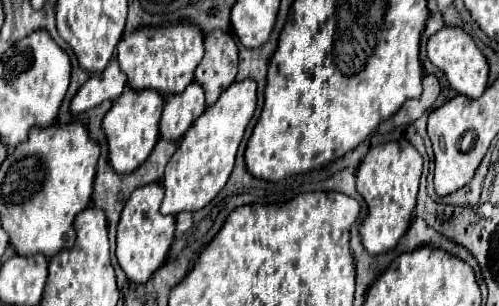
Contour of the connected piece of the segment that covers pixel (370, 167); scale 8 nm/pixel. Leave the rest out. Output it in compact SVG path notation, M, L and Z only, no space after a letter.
M395 141L373 147L357 169L357 191L367 203L363 225L359 223L359 237L367 253L377 255L393 249L411 225L415 197L419 189L423 159L409 141Z

